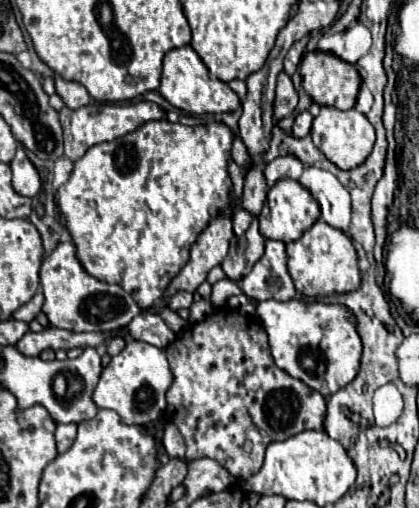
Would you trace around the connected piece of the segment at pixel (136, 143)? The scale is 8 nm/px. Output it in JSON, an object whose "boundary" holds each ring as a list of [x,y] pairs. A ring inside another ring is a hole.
{"boundary":[[[161,119],[147,121],[115,141],[93,145],[77,159],[69,181],[57,191],[57,201],[77,247],[77,259],[85,271],[99,281],[121,285],[135,297],[141,309],[153,307],[169,281],[187,263],[197,235],[207,227],[211,217],[229,205],[233,185],[227,173],[231,141],[233,133],[223,123],[187,127]]]}

